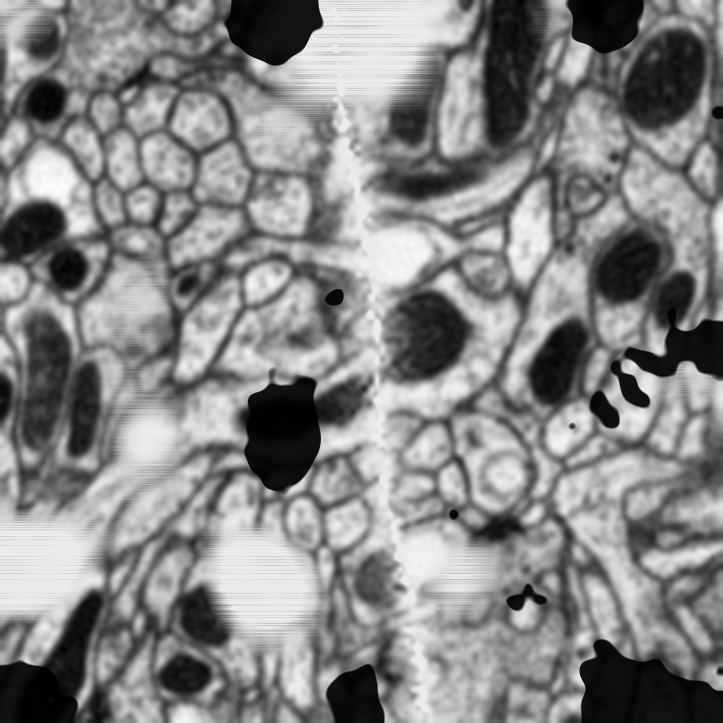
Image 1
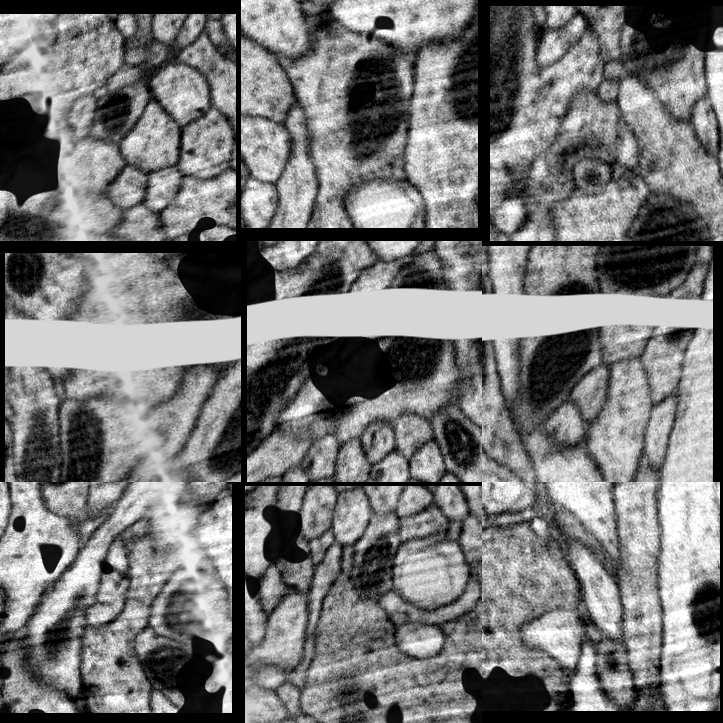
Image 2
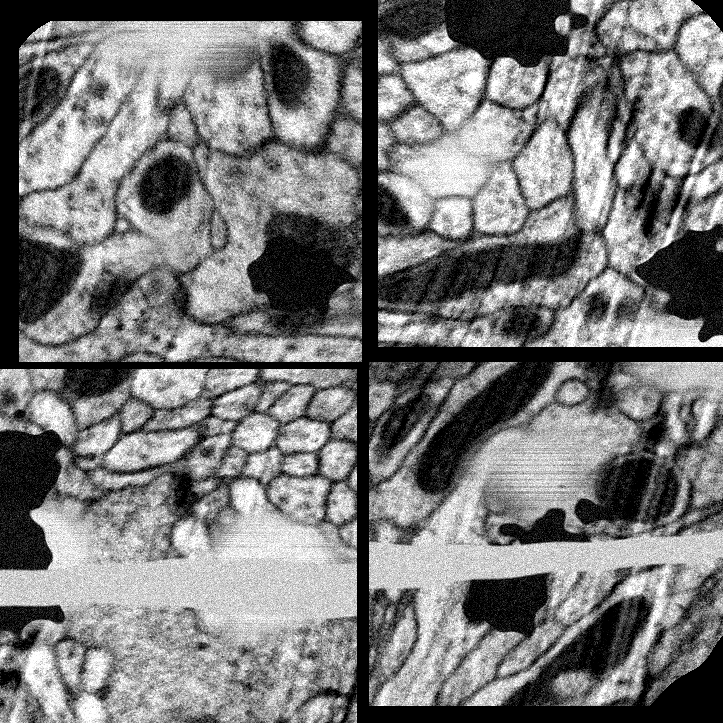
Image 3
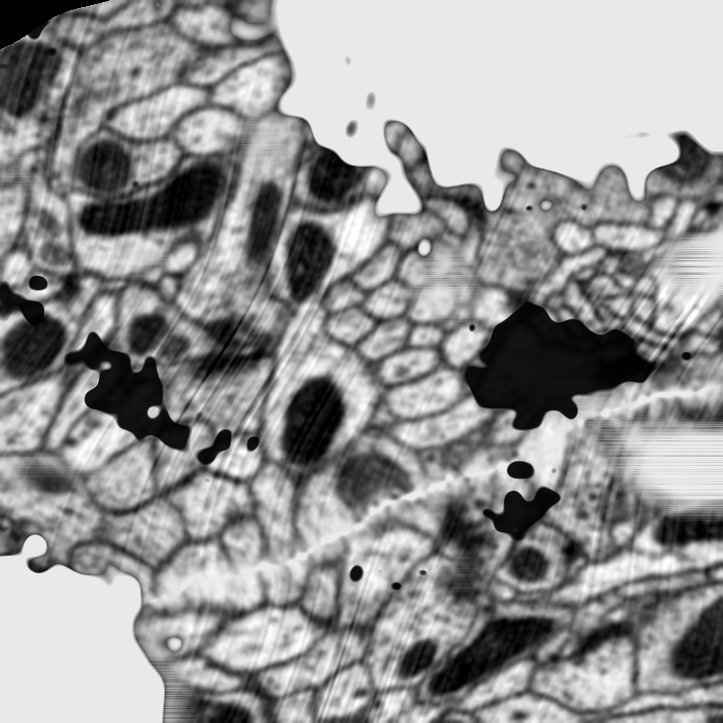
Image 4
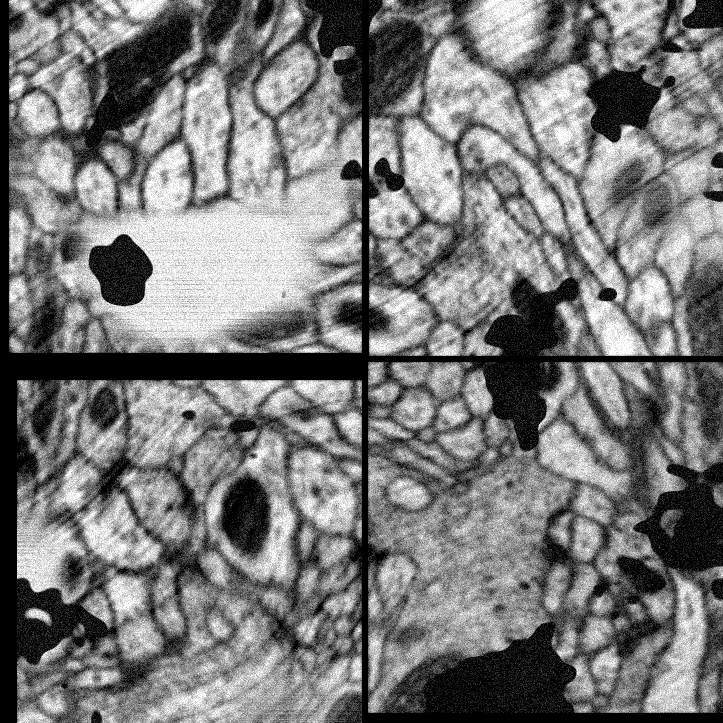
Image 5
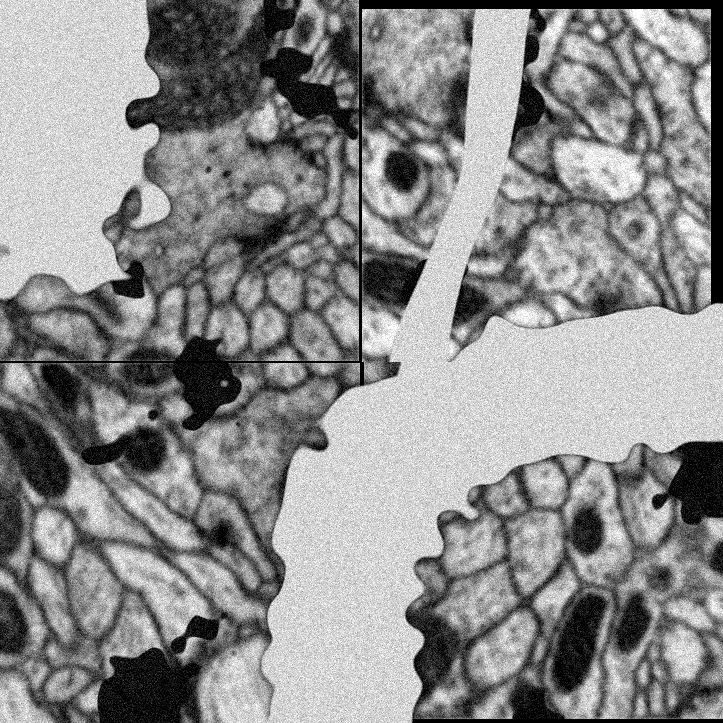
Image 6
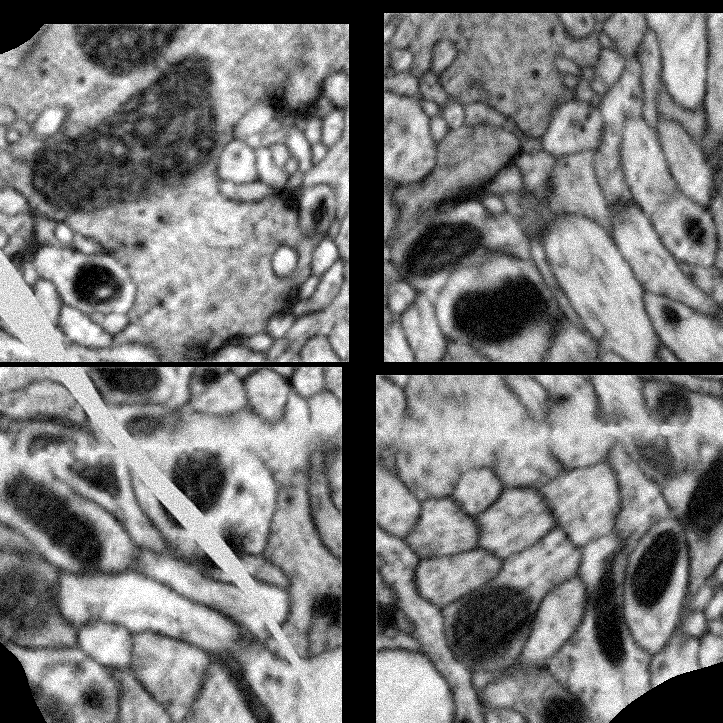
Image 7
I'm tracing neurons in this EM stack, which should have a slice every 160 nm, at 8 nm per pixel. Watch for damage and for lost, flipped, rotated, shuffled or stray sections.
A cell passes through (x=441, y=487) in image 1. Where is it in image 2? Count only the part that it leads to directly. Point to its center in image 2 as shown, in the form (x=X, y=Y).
(x=449, y=497)

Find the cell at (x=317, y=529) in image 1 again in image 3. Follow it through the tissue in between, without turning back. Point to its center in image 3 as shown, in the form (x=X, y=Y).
(x=236, y=405)

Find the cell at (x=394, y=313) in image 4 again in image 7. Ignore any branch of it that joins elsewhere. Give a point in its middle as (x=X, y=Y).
(x=307, y=378)

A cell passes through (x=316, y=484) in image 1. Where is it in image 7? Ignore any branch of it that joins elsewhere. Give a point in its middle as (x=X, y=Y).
(x=387, y=401)

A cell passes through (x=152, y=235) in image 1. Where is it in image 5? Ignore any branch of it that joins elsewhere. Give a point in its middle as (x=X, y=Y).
(x=320, y=279)

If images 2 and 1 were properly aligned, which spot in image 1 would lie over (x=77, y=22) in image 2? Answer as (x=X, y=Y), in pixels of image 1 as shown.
(x=89, y=28)

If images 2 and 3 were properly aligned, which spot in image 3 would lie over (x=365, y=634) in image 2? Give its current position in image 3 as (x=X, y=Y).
(x=166, y=527)

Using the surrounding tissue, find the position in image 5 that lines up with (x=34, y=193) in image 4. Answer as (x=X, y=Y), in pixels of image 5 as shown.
(x=679, y=142)

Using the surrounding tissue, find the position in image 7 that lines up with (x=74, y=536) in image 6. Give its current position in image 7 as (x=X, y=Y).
(x=122, y=604)

